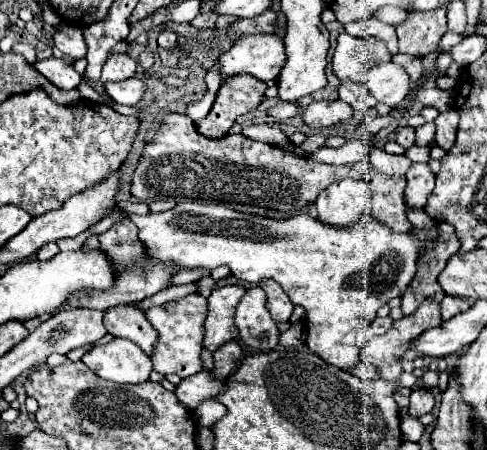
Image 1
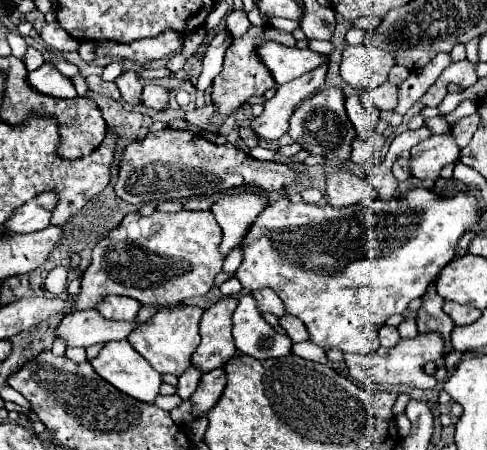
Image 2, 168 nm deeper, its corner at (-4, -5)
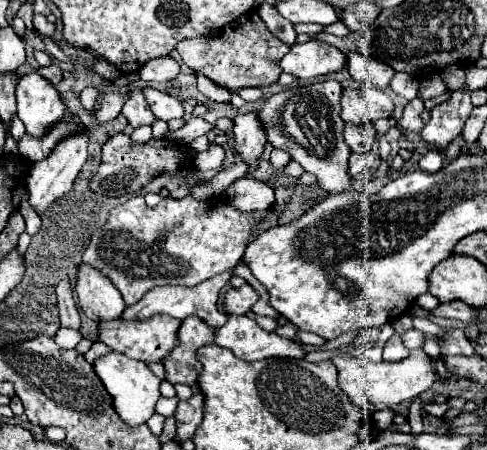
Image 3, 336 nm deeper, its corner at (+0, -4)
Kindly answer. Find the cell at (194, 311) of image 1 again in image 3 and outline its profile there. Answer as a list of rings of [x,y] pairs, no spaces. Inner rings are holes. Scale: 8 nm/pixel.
[[[156,314],[154,318],[148,318],[144,322],[122,322],[122,320],[112,320],[112,322],[100,322],[100,340],[128,358],[144,360],[144,362],[162,362],[164,356],[168,356],[178,342],[178,330],[180,330],[180,320],[166,316],[166,314]]]

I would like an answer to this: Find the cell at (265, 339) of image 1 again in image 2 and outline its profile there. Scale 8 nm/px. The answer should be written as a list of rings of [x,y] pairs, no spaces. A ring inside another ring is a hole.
[[[242,295],[232,316],[234,345],[244,355],[254,359],[284,357],[292,351],[288,335],[276,333],[256,311],[252,295]]]

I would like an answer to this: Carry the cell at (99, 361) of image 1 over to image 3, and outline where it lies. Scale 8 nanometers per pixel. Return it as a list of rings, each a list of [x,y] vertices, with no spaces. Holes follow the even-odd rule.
[[[110,350],[108,354],[100,356],[94,362],[94,370],[96,370],[98,378],[102,380],[104,388],[108,390],[108,394],[114,398],[114,408],[124,422],[128,422],[130,426],[138,426],[138,424],[144,424],[154,414],[154,406],[160,398],[160,390],[158,390],[160,378],[156,378],[152,374],[152,370],[146,366],[146,362],[126,358],[124,354]]]

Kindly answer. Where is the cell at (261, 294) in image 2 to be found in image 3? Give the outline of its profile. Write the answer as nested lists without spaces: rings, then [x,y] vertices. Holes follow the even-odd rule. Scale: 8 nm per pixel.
[[[244,284],[242,288],[228,288],[224,296],[224,306],[230,314],[246,314],[258,300],[260,294],[250,284]]]

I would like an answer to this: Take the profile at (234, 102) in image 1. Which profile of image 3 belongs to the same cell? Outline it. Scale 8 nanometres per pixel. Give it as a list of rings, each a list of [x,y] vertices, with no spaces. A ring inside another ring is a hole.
[[[252,8],[246,14],[242,14],[238,22],[224,26],[220,36],[216,36],[214,40],[206,38],[184,40],[176,46],[176,50],[180,52],[186,66],[190,66],[196,72],[202,72],[214,84],[236,92],[240,88],[264,88],[274,84],[280,76],[278,60],[290,50],[290,44],[278,40],[268,30],[258,12]]]

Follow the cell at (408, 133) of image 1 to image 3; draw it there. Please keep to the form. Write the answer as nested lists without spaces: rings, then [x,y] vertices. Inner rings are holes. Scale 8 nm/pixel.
[[[414,98],[406,104],[402,118],[398,120],[398,126],[410,132],[420,132],[424,122],[422,122],[422,112],[424,112],[424,102],[420,98]]]

